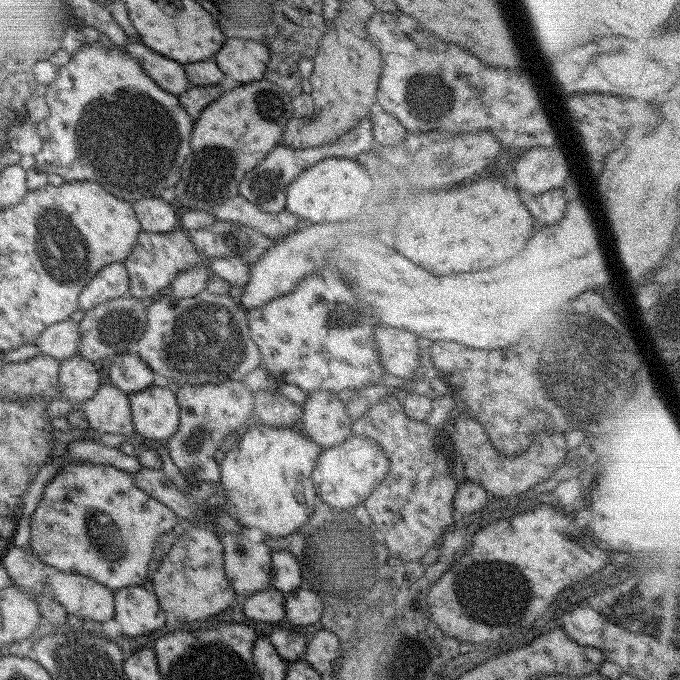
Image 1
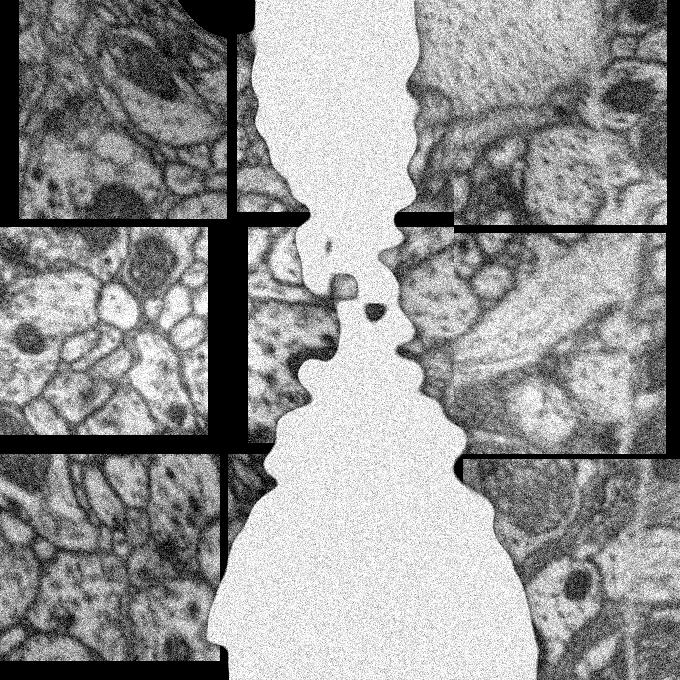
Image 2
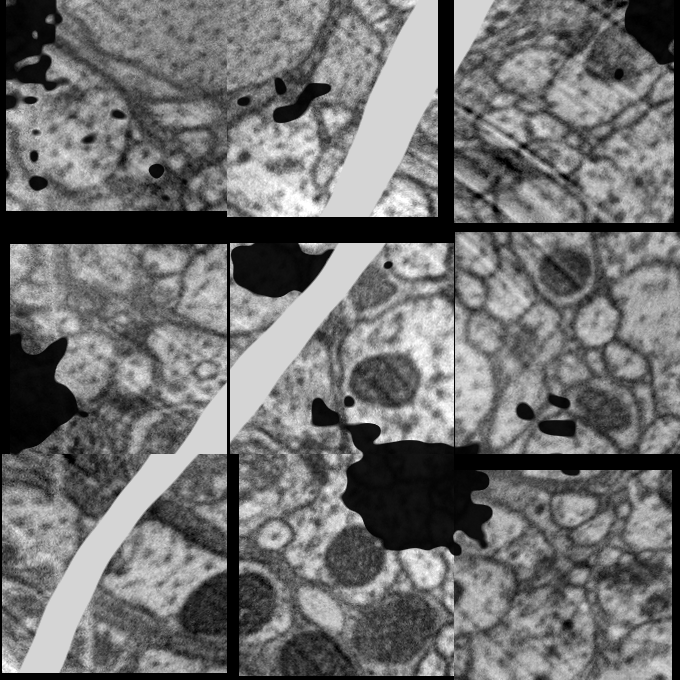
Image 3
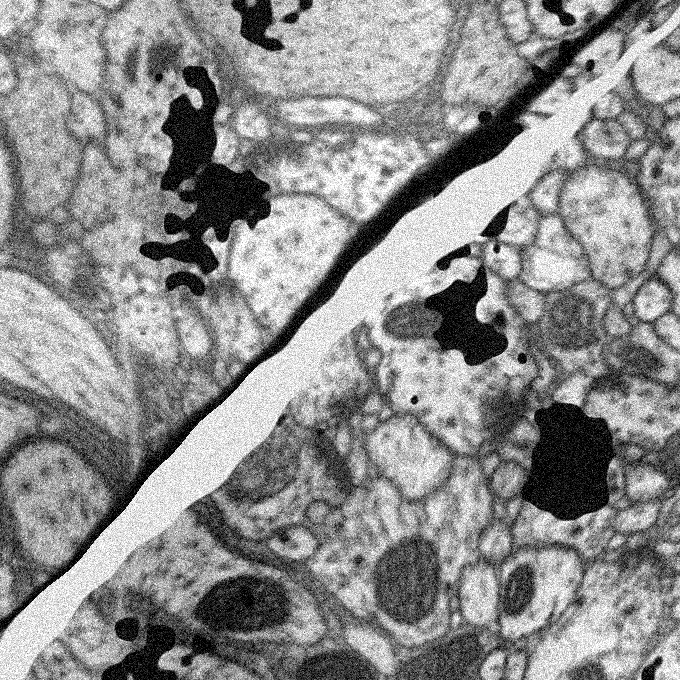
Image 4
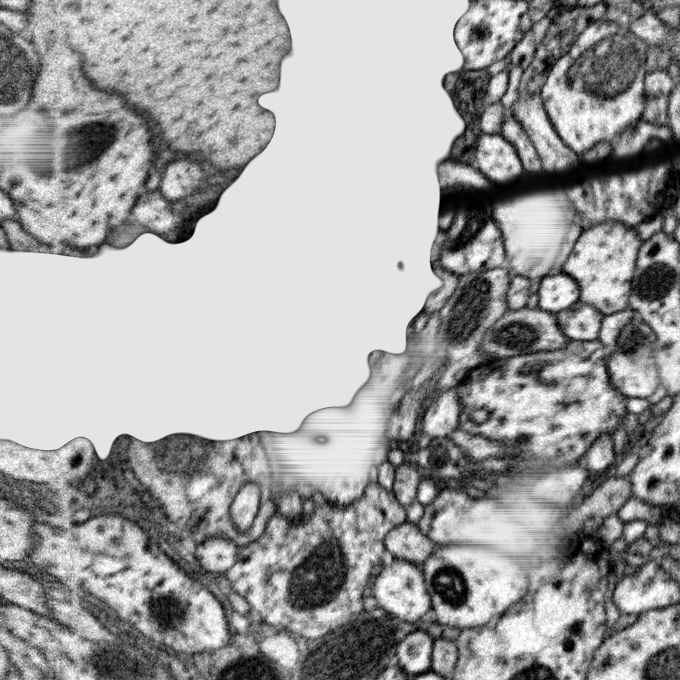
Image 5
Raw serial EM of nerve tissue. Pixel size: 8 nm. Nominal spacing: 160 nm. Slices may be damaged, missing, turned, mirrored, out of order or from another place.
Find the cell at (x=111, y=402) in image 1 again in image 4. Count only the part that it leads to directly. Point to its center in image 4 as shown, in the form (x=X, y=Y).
(x=638, y=517)

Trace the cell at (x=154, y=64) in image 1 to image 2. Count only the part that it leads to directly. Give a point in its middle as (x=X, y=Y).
(x=183, y=181)

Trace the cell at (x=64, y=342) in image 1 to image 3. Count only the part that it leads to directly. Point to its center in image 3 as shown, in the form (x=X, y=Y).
(x=605, y=405)

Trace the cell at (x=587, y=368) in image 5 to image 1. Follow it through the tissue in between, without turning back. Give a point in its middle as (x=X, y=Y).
(x=128, y=373)

